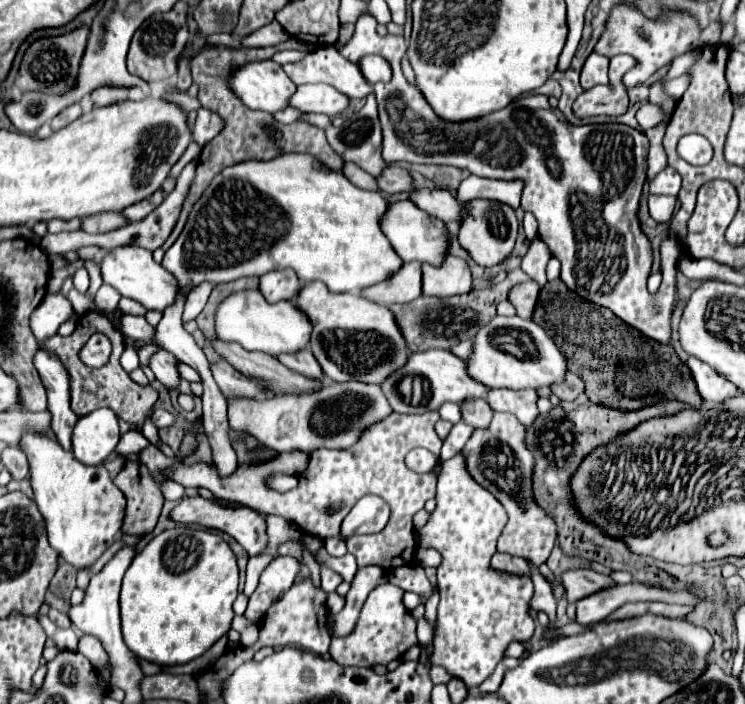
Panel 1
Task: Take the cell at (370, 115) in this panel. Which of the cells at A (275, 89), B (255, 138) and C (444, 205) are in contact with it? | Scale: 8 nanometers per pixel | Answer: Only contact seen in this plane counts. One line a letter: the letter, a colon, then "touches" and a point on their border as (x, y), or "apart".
A: apart
B: touches (333, 148)
C: apart

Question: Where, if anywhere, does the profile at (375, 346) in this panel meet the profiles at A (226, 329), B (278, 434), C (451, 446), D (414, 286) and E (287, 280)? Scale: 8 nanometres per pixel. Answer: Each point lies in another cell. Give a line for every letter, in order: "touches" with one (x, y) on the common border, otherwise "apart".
A: touches (308, 318)
B: touches (352, 380)
C: apart
D: touches (372, 300)
E: touches (297, 292)

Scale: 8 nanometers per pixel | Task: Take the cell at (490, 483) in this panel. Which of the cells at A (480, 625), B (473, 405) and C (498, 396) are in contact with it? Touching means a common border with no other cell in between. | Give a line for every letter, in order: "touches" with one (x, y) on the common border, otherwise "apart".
A: touches (491, 493)
B: touches (489, 422)
C: touches (512, 414)

